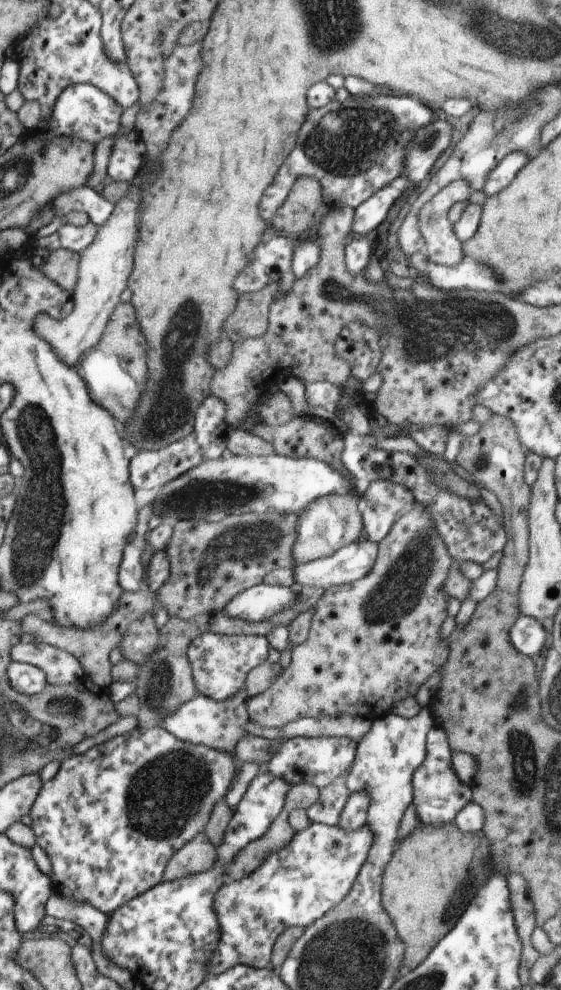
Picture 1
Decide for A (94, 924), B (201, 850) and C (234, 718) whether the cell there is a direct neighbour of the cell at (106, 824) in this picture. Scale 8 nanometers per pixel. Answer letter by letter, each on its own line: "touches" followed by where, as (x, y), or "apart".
A: touches (79, 902)
B: touches (177, 854)
C: touches (203, 746)

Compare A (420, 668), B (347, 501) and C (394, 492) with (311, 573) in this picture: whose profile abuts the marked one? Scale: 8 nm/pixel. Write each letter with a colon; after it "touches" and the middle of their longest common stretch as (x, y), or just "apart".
A: touches (360, 577)
B: touches (328, 555)
C: touches (371, 540)

